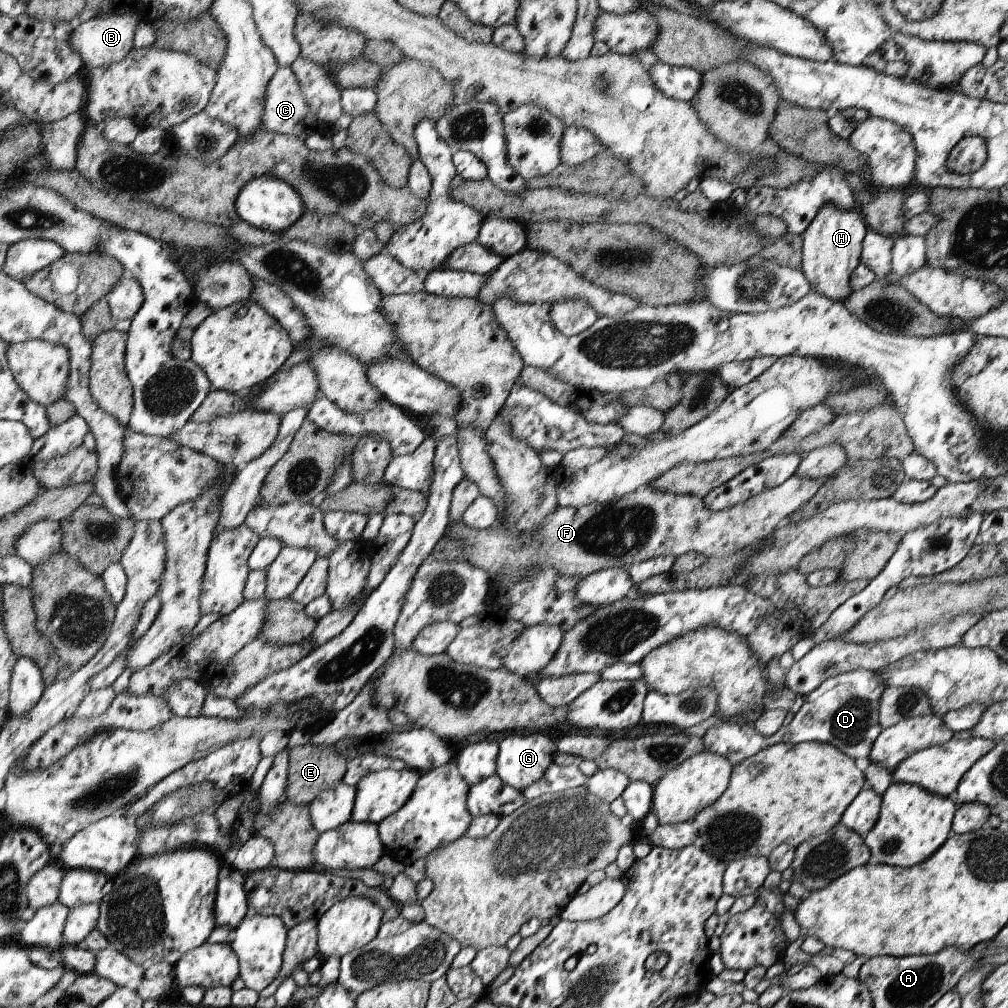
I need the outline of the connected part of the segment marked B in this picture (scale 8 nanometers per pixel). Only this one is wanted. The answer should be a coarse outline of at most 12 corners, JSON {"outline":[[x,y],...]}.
{"outline":[[130,11],[81,23],[70,38],[88,69],[121,62],[141,20]]}

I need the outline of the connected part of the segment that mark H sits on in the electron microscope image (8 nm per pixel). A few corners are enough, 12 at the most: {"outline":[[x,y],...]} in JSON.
{"outline":[[826,204],[802,234],[809,287],[844,304],[869,229]]}

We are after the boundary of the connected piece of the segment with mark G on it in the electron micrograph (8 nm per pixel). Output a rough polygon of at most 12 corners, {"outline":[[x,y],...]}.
{"outline":[[542,732],[505,733],[496,774],[524,790],[550,768],[556,743]]}

